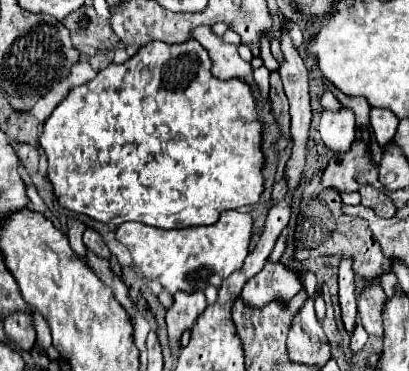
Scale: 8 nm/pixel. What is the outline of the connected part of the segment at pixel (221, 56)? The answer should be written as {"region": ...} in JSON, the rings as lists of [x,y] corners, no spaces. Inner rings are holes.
{"region":[[[201,25],[199,29],[193,29],[193,39],[199,41],[207,51],[213,61],[213,75],[219,79],[233,79],[233,77],[247,77],[253,69],[247,61],[243,61],[237,53],[235,45],[225,43],[219,35],[213,33],[211,27]]]}

